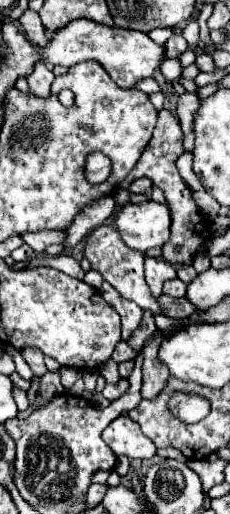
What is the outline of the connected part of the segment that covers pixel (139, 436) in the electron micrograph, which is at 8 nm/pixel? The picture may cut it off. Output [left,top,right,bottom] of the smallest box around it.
[102,415,156,459]

